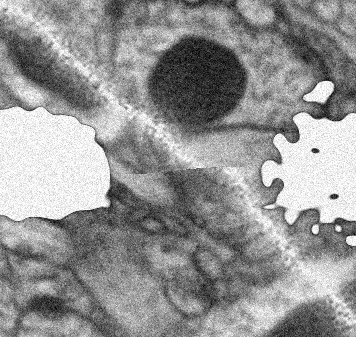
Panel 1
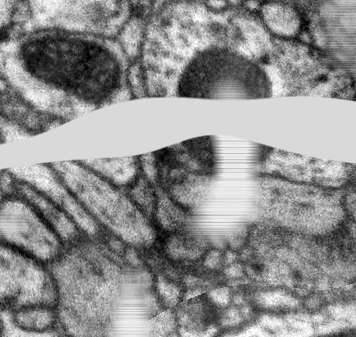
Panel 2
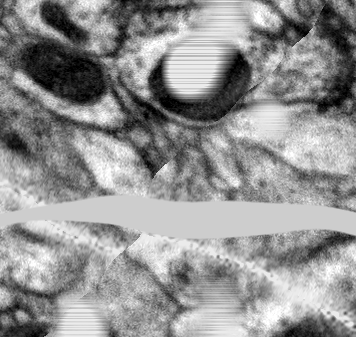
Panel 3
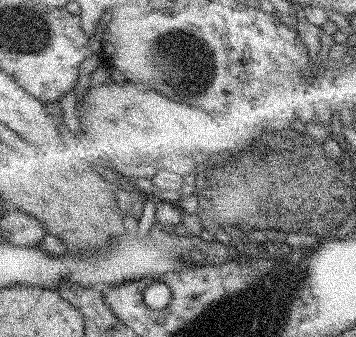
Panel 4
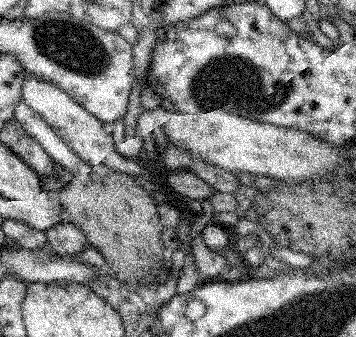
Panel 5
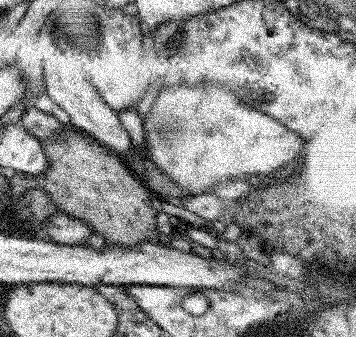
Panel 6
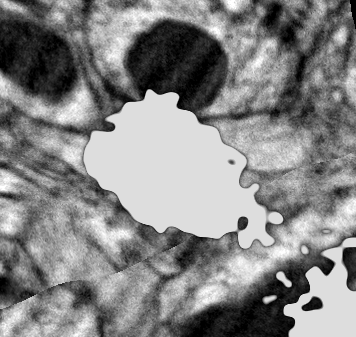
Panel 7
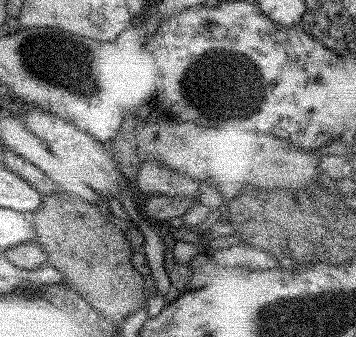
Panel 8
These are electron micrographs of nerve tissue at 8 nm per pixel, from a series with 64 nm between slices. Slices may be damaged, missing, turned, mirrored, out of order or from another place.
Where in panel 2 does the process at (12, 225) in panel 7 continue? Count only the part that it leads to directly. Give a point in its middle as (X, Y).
(14, 281)

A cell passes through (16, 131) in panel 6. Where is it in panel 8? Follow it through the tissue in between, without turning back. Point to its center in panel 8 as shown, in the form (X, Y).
(4, 189)

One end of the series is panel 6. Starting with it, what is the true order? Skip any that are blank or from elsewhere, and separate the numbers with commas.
6, 4, 5, 8, 2, 1, 7, 3

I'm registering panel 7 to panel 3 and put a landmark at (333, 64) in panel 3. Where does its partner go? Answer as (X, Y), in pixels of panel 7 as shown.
(283, 64)

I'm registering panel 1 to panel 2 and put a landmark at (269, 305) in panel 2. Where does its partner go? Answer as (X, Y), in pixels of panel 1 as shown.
(259, 275)

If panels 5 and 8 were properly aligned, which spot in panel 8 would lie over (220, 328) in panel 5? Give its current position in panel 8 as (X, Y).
(197, 335)

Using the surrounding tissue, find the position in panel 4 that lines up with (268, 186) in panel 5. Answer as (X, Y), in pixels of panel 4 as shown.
(215, 164)

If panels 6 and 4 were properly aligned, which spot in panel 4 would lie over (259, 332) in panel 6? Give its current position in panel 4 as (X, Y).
(222, 311)

